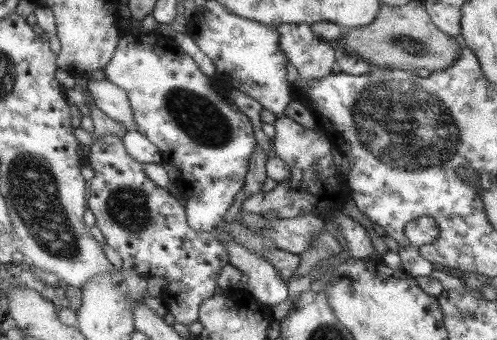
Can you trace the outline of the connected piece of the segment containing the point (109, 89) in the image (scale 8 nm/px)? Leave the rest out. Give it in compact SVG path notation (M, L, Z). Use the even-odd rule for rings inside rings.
M105 78L102 80L88 79L86 87L92 105L95 105L109 118L120 122L127 130L132 128L132 110L124 90Z

